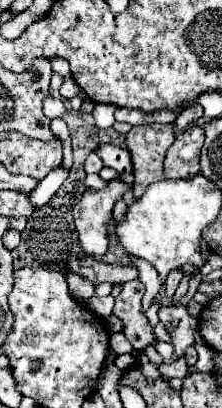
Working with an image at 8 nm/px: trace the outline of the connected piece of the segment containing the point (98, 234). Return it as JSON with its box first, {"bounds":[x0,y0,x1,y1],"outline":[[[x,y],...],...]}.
{"bounds":[73,179,131,257],"outline":[[[113,179],[101,191],[85,191],[81,201],[73,207],[75,227],[79,233],[79,243],[85,253],[101,257],[107,251],[107,225],[111,221],[113,205],[131,185],[121,179]]]}

